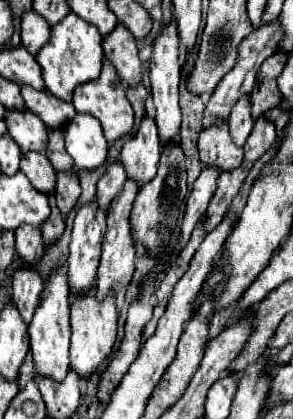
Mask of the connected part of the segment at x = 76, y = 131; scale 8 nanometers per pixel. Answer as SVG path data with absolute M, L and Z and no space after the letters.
M77 113L65 127L65 149L73 157L75 169L97 169L107 159L107 139L99 121Z

